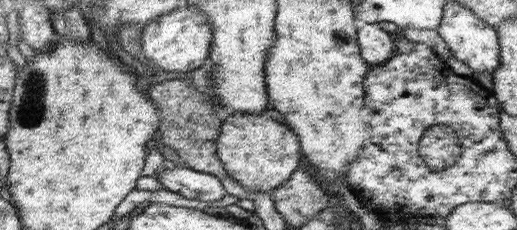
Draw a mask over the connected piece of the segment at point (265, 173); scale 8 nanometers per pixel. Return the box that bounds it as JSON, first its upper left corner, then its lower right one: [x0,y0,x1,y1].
[216,112,301,192]

